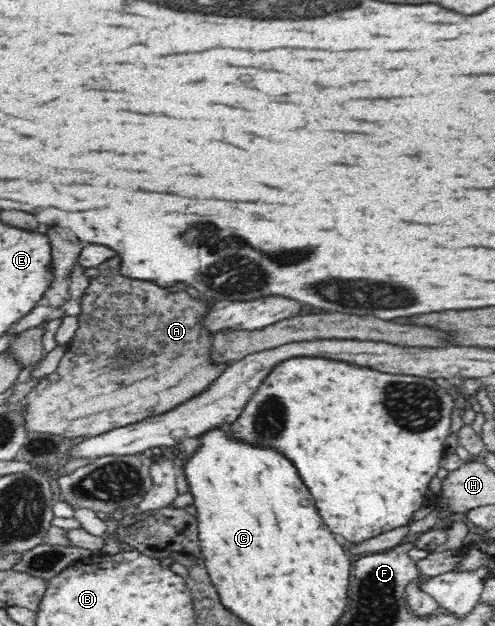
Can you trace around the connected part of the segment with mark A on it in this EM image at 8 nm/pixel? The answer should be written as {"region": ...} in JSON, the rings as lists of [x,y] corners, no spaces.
{"region":[[[107,258],[106,261],[97,267],[98,278],[91,279],[83,292],[83,297],[79,303],[80,313],[77,314],[77,331],[66,345],[57,369],[46,375],[46,377],[41,378],[38,384],[23,399],[24,412],[22,412],[22,421],[25,422],[23,430],[26,430],[26,432],[42,431],[48,434],[62,434],[62,436],[68,436],[68,438],[76,438],[76,436],[85,438],[98,436],[120,426],[128,426],[132,423],[162,415],[195,398],[198,394],[205,392],[230,365],[216,362],[210,358],[214,341],[213,334],[204,327],[204,320],[209,310],[204,300],[194,298],[186,291],[179,291],[180,294],[172,294],[170,290],[162,288],[153,282],[131,280],[119,270],[118,258]]]}

